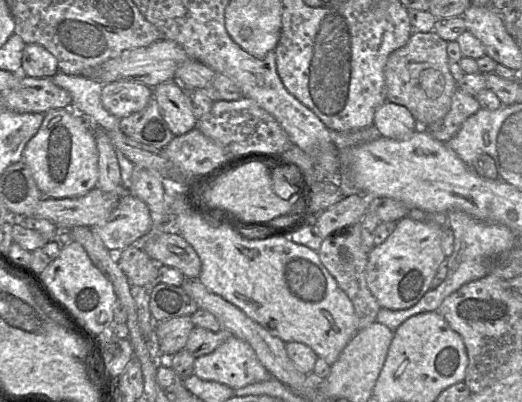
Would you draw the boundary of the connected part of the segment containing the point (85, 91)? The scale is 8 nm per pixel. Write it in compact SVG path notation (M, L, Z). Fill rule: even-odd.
M57 72L50 79L55 85L71 94L70 109L86 117L93 127L98 127L106 133L120 131L120 119L109 113L101 103L103 84L85 76L68 75L62 72Z

